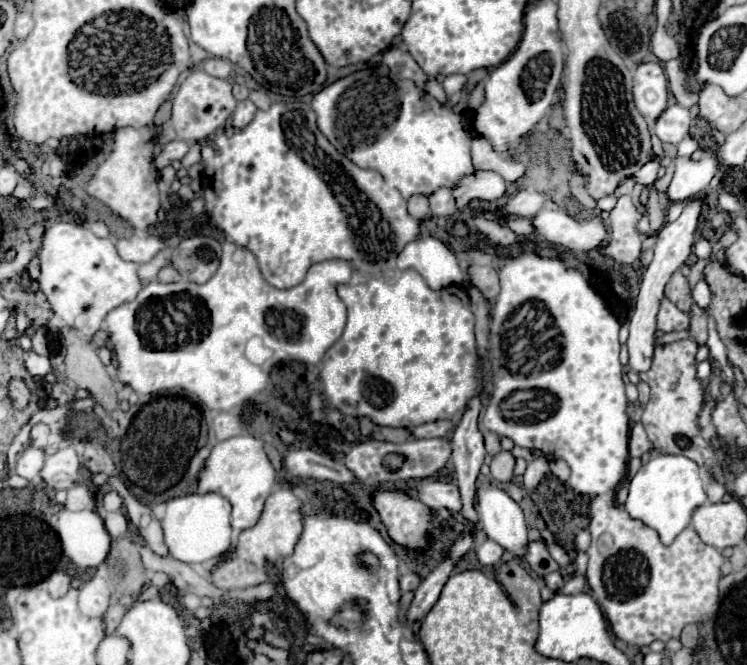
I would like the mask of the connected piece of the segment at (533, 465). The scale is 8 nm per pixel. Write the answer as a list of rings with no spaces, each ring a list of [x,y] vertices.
[[[534,459],[528,463],[528,469],[522,477],[522,483],[524,483],[524,489],[526,493],[534,493],[534,489],[538,487],[538,483],[542,481],[542,477],[548,473],[548,461],[544,459]]]

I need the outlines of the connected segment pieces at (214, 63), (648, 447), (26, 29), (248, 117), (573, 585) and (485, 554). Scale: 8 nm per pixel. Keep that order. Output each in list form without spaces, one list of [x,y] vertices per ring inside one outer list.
[[[206,59],[202,63],[202,69],[212,75],[212,77],[220,77],[220,79],[228,79],[230,71],[232,71],[232,63],[228,63],[226,59]]]
[[[634,423],[632,429],[630,429],[630,443],[628,443],[628,449],[630,449],[630,457],[642,457],[644,453],[650,453],[652,451],[652,443],[642,427],[642,423]]]
[[[22,9],[16,19],[16,35],[22,39],[30,33],[30,29],[32,29],[32,13],[28,9]]]
[[[250,99],[240,101],[238,107],[236,107],[236,111],[232,113],[232,125],[234,125],[236,129],[242,129],[244,125],[248,125],[248,123],[252,121],[254,113],[256,113],[256,105],[254,105]]]
[[[574,575],[564,587],[562,587],[562,593],[580,593],[586,589],[586,577],[584,575]]]
[[[490,539],[482,541],[478,545],[478,549],[476,549],[476,555],[478,555],[480,565],[488,565],[488,567],[498,565],[500,559],[502,559],[502,553],[504,553],[504,549],[496,541],[490,541]]]

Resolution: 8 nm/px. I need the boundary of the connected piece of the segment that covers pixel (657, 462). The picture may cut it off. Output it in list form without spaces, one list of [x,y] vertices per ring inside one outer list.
[[[654,455],[648,463],[640,467],[640,471],[630,479],[630,493],[626,499],[626,511],[630,517],[640,519],[648,527],[656,529],[662,543],[668,545],[676,539],[676,535],[690,525],[692,511],[706,503],[708,497],[702,487],[700,467],[684,457],[684,455]]]

